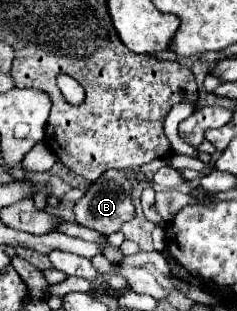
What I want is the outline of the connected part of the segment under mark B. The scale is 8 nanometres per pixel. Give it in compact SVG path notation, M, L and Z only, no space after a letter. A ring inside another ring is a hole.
M155 159L153 163L143 165L139 169L123 169L123 171L111 169L107 173L103 173L97 181L89 183L83 199L77 201L77 205L73 209L77 223L83 225L83 227L89 227L89 229L95 229L103 235L111 235L111 233L119 231L125 221L131 221L135 217L135 205L133 205L133 199L131 199L133 183L149 181L159 171L159 167L163 167L163 165L167 165L165 159Z

